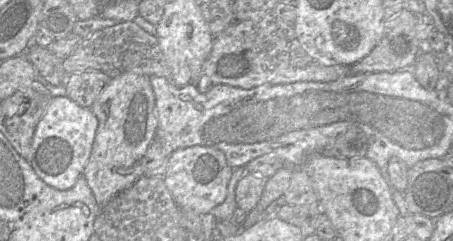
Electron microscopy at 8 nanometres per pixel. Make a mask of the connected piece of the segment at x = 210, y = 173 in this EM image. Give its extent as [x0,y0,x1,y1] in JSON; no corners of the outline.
[164,145,233,215]

